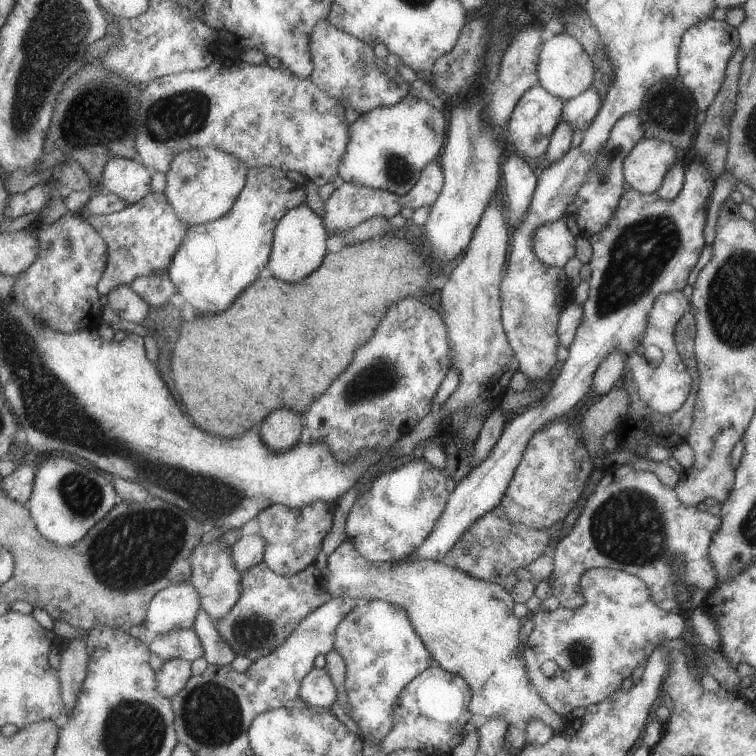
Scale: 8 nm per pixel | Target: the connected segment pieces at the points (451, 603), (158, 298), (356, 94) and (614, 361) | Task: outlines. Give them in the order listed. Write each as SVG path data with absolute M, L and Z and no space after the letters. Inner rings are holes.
M351 540L343 542L328 556L327 568L330 573L326 577L326 589L334 598L351 597L359 603L379 599L406 609L415 630L437 662L436 665L451 674L463 677L463 680L470 685L469 709L473 716L479 714L487 719L503 717L508 725L521 728L531 719L541 720L552 731L566 728L564 718L553 712L540 699L538 692L527 678L522 652L518 647L520 641L518 632L522 621L515 617L512 611L514 602L506 589L481 579L474 579L459 569L433 559L415 557L399 562L376 563L367 560Z
M169 271L152 277L139 277L130 285L150 306L165 306L171 300L171 296L178 292L177 286L169 276Z
M322 20L315 27L311 48L314 58L314 74L311 77L315 84L360 115L377 107L397 104L411 92L412 83L407 82L385 58L377 58L373 46L337 28L330 20Z
M619 351L609 353L601 364L597 365L592 376L590 388L597 394L604 395L617 386L626 377L626 358Z

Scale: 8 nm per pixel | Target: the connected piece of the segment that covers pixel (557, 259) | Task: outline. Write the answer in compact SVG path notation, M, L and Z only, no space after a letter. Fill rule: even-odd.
M563 214L557 220L535 228L532 232L531 250L539 262L561 269L575 254L574 240L571 219Z

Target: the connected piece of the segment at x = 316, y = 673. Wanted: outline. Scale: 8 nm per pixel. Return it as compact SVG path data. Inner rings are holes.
M314 668L303 679L300 695L309 707L328 709L337 702L338 688L327 669Z

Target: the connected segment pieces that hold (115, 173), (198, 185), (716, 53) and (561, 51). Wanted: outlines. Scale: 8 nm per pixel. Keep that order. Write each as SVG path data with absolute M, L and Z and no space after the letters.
M115 157L107 163L101 189L117 194L129 204L154 192L151 172L140 160L125 157Z
M217 147L180 152L172 164L165 192L178 215L189 225L200 225L229 214L248 183L250 168L238 156Z
M712 18L696 24L694 27L689 27L682 33L676 62L678 76L690 91L697 110L702 114L707 110L715 98L715 93L722 85L728 58L739 47L737 37L735 27L728 25L724 20Z
M563 30L540 45L541 51L536 64L538 82L549 94L566 102L592 86L594 66L578 40Z

